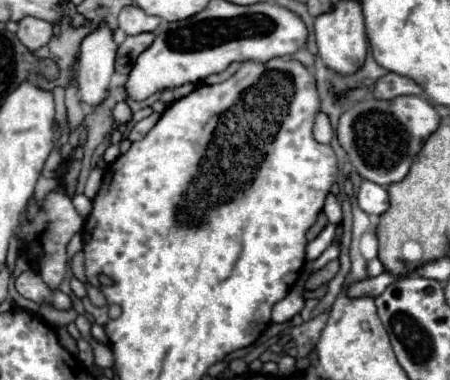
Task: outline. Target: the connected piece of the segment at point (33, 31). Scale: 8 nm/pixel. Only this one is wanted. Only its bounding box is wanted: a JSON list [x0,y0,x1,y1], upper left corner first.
[17,17,53,51]

